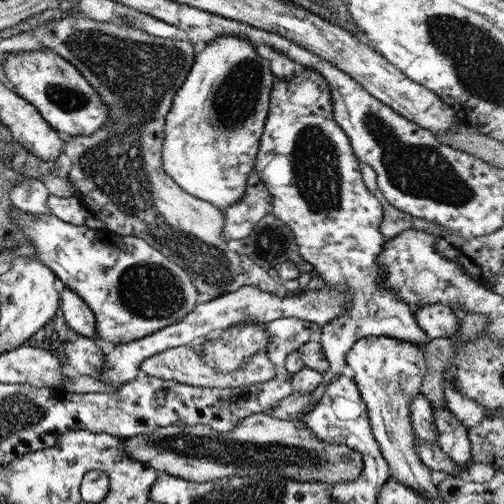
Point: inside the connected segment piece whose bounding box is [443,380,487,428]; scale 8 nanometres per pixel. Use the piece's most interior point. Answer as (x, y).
(467, 411)

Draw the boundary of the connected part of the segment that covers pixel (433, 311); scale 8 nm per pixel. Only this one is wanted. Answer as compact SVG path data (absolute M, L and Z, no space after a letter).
M428 304L414 308L416 323L431 340L440 337L449 338L460 331L460 319L450 306Z

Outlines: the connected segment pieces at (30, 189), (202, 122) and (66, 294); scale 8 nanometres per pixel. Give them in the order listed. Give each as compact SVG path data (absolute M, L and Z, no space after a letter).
M21 178L9 190L11 203L29 214L51 214L47 198L51 194L44 183L35 178Z
M221 36L208 43L203 51L196 54L195 63L191 66L186 80L182 86L173 95L173 103L168 114L165 116L164 142L162 147L162 162L165 173L174 179L174 182L185 190L188 194L209 202L210 204L222 208L232 207L245 195L246 185L250 181L250 176L254 172L255 158L259 149L259 140L265 128L266 117L269 113L269 100L273 86L275 85L275 76L270 70L270 63L256 53L256 47L239 36Z
M63 288L62 310L64 311L64 319L68 323L68 327L72 332L78 335L84 335L88 338L94 338L95 317L90 307L80 299L76 292Z

